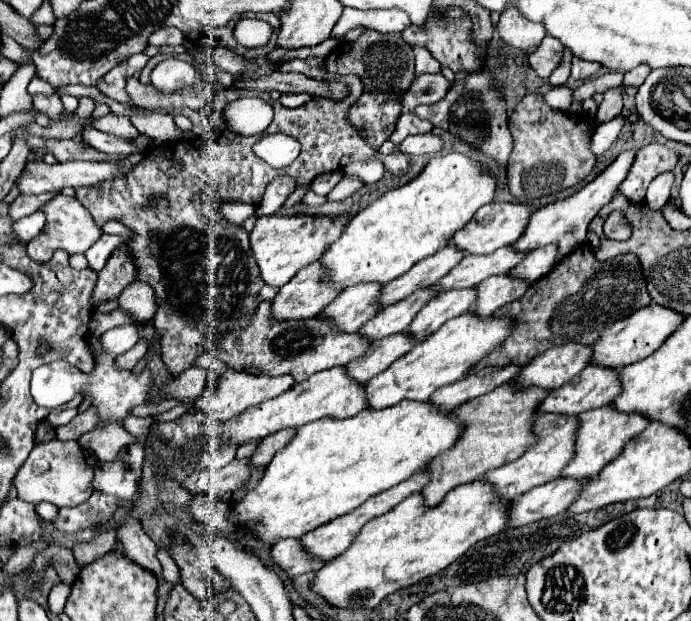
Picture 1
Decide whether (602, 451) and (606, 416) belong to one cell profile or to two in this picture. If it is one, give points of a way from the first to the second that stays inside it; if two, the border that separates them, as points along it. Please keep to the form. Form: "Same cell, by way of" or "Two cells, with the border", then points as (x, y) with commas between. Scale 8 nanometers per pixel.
Same cell, by way of (605, 434)

